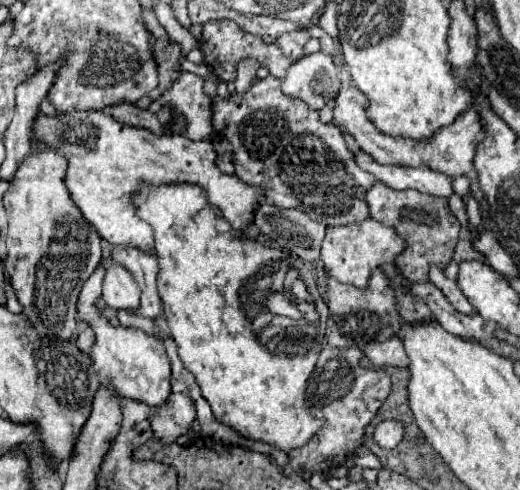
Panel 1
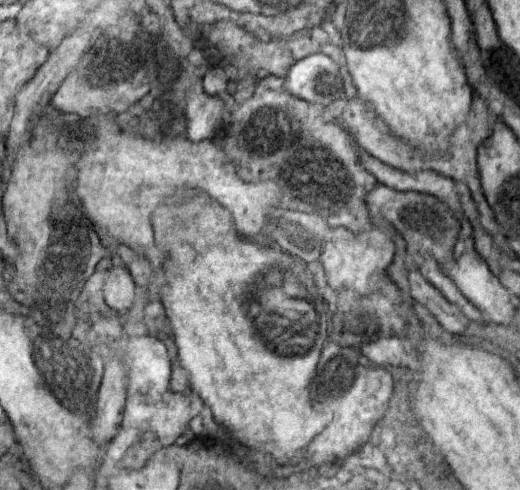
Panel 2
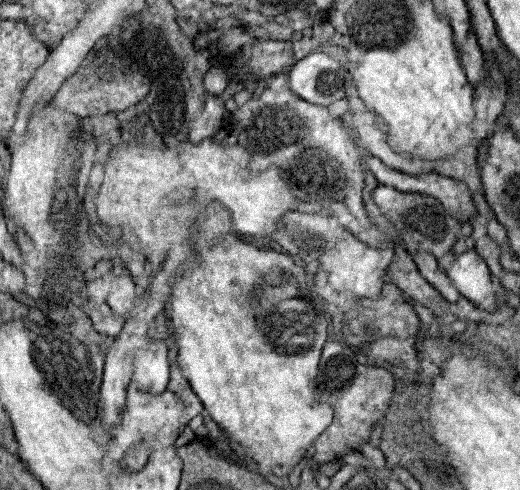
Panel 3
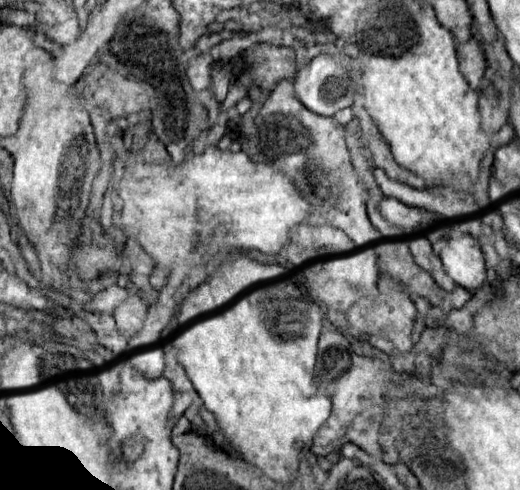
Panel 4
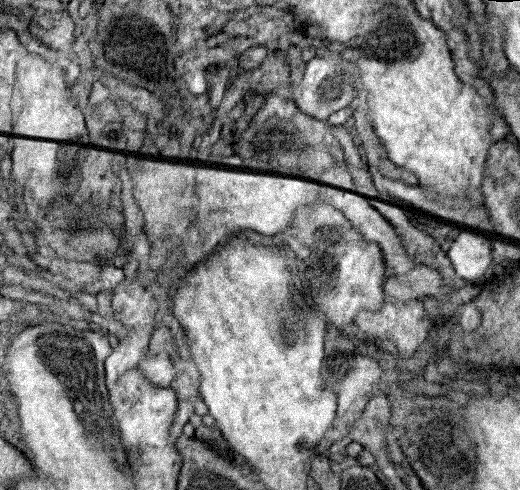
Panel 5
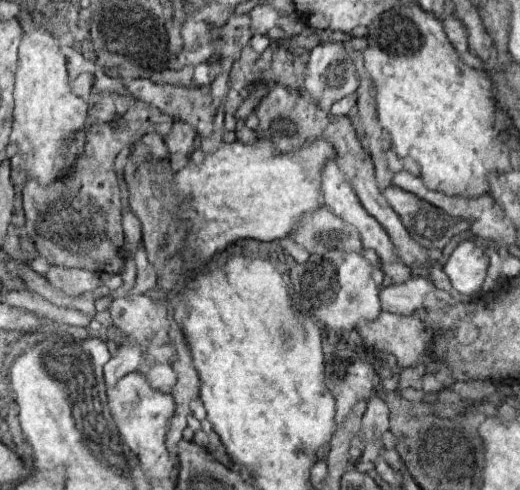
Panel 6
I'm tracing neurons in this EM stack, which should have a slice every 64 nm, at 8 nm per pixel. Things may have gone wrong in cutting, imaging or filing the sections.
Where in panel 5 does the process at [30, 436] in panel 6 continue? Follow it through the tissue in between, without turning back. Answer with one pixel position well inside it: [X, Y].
[58, 375]

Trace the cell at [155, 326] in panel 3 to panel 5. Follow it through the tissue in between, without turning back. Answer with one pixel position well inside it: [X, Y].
[163, 340]

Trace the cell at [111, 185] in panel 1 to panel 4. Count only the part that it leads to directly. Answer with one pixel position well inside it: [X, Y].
[170, 211]

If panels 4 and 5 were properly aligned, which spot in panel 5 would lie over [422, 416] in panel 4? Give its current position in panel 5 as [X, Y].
[426, 415]

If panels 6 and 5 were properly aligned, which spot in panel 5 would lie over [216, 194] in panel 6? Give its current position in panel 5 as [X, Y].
[219, 180]

